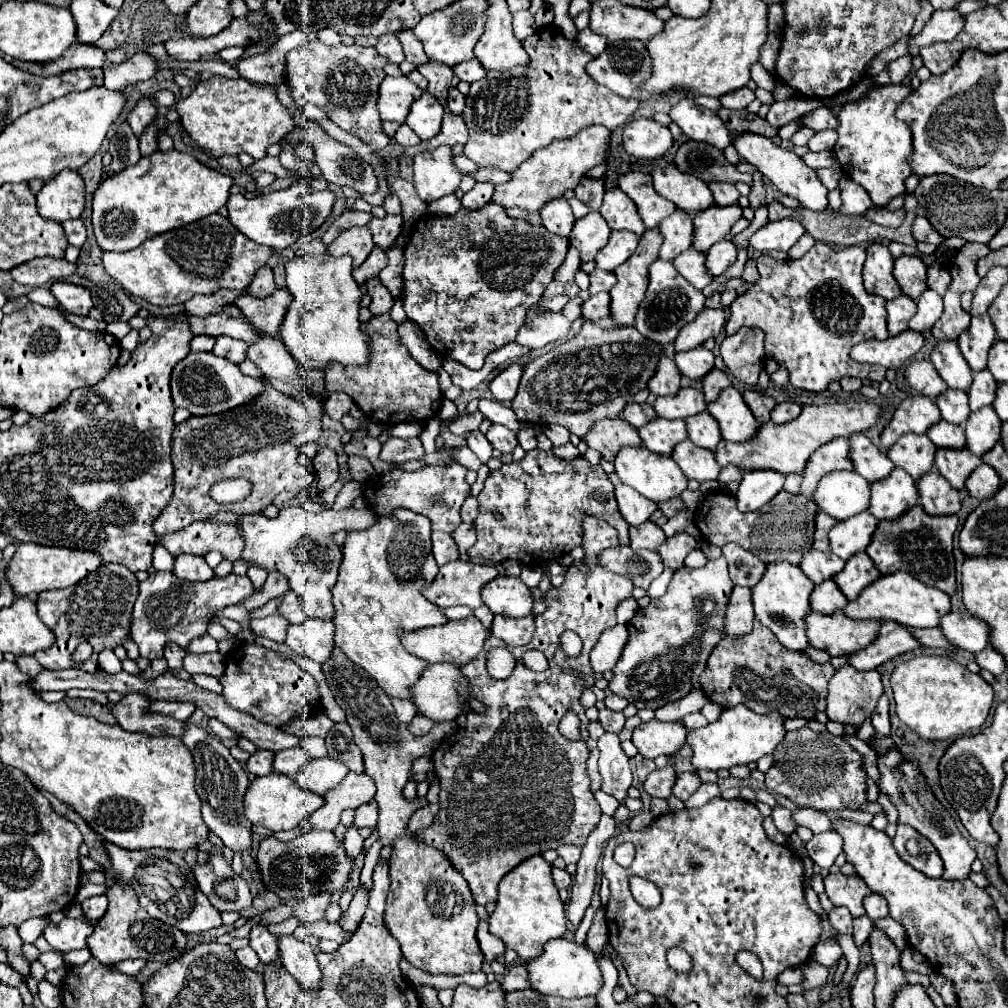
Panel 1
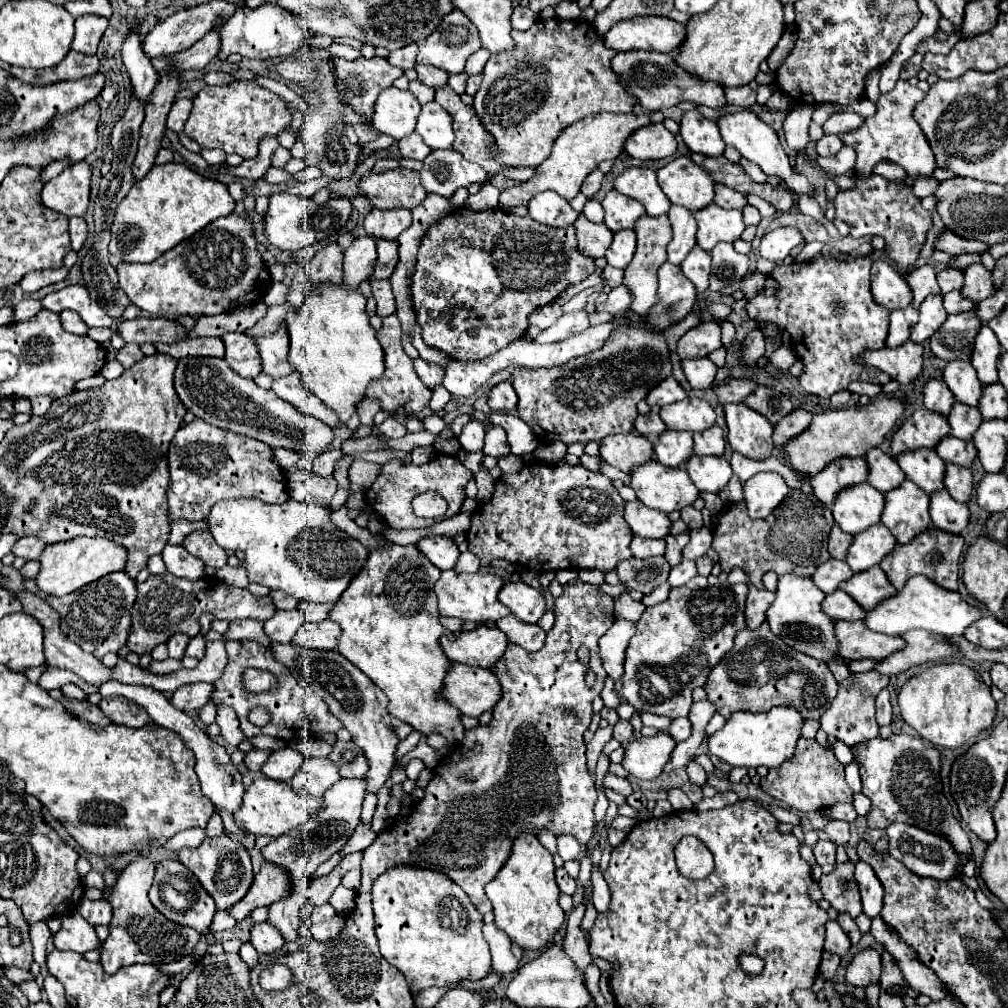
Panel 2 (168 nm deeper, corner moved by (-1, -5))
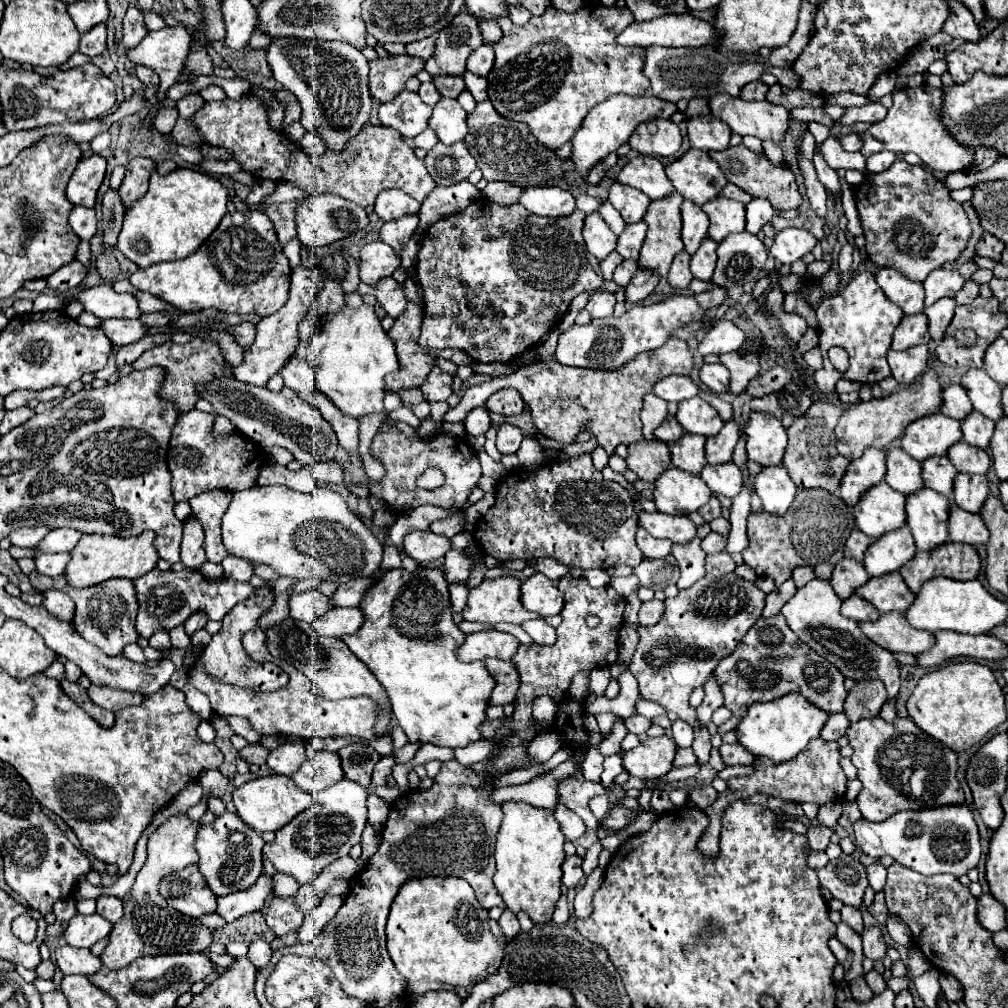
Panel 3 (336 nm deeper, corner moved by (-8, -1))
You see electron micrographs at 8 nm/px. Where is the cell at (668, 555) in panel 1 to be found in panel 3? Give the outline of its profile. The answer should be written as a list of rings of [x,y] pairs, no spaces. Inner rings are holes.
[[[710,532],[704,540],[702,540],[702,550],[706,554],[716,554],[716,552],[722,552],[726,546],[726,536],[722,534],[716,534],[716,532]]]

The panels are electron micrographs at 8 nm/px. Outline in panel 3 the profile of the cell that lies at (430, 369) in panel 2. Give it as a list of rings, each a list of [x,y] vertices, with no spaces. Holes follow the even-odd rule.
[[[434,366],[426,378],[426,382],[420,386],[424,400],[428,402],[444,402],[452,394],[452,376],[442,372],[438,366]]]

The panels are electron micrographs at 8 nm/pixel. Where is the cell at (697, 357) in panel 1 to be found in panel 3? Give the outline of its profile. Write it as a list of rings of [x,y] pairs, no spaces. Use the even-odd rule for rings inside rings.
[[[704,364],[700,368],[700,380],[708,390],[718,394],[718,392],[726,392],[728,390],[730,374],[728,374],[726,366],[722,366],[722,364]]]

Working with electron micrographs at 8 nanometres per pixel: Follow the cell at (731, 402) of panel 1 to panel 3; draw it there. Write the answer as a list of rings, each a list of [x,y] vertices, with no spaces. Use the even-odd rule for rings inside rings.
[[[752,410],[746,420],[746,452],[748,458],[762,464],[772,466],[780,464],[786,448],[786,430],[770,412]]]

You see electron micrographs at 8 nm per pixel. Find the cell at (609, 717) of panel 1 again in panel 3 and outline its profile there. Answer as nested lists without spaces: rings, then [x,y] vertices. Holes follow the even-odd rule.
[[[640,714],[626,718],[626,720],[624,720],[624,724],[626,724],[628,732],[638,734],[638,736],[644,736],[644,732],[650,728],[650,720],[648,720],[648,718],[644,718],[644,716],[640,716]]]

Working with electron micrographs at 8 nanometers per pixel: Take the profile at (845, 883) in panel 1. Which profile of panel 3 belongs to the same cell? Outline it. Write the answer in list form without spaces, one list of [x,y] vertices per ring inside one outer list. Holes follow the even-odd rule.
[[[842,854],[838,860],[828,862],[822,870],[818,870],[820,886],[830,890],[834,898],[842,900],[848,906],[860,908],[864,892],[868,888],[866,868],[860,860]]]

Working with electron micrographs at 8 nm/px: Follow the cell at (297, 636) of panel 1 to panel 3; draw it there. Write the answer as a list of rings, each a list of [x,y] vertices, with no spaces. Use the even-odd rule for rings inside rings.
[[[332,608],[330,612],[314,620],[312,626],[320,636],[340,638],[346,634],[354,634],[362,626],[362,622],[364,620],[360,608]]]

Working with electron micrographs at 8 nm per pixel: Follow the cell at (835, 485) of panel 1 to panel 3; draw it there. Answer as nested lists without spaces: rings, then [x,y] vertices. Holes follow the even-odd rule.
[[[886,482],[872,486],[852,508],[856,528],[862,530],[866,536],[880,538],[882,534],[904,526],[904,500],[904,494],[892,490]]]

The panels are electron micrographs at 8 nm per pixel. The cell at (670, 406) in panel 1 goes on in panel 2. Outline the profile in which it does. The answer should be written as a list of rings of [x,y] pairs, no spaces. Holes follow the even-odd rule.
[[[685,398],[663,406],[661,418],[669,430],[703,432],[715,424],[715,410],[701,398]]]

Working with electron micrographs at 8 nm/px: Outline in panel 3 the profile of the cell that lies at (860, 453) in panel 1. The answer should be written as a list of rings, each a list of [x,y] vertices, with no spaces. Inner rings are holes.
[[[900,448],[886,450],[886,476],[884,480],[902,494],[912,494],[920,490],[922,478],[920,478],[920,462],[908,456]]]

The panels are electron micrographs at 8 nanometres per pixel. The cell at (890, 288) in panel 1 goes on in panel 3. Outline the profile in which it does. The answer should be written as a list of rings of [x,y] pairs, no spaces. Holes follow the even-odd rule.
[[[880,268],[876,272],[876,282],[886,294],[886,298],[896,306],[900,306],[906,314],[922,312],[924,288],[920,282],[912,282],[894,268]]]

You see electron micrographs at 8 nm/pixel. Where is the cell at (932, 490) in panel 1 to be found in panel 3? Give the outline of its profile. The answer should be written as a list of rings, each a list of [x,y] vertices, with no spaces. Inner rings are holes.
[[[952,504],[950,518],[948,518],[948,532],[952,542],[966,542],[966,544],[986,544],[988,530],[978,514],[966,512]]]

